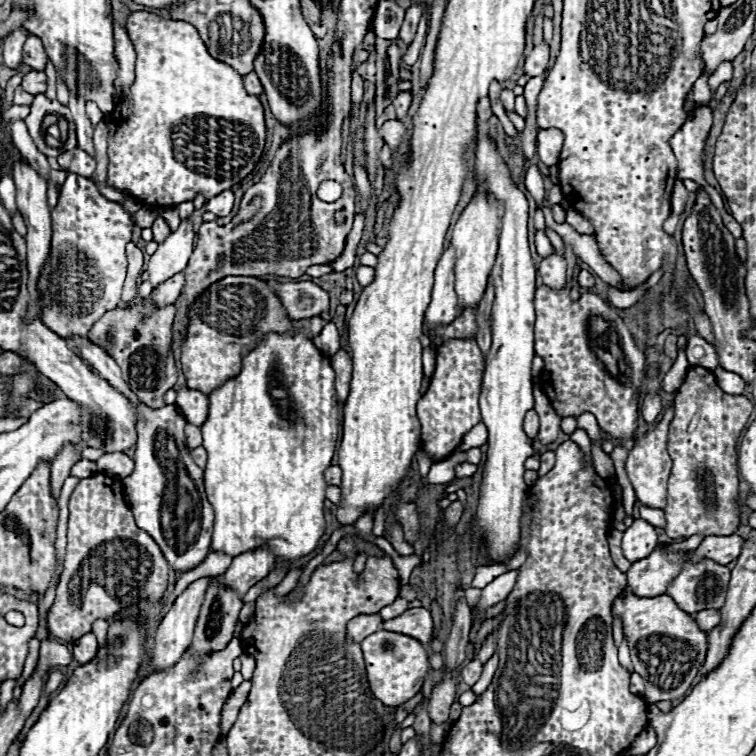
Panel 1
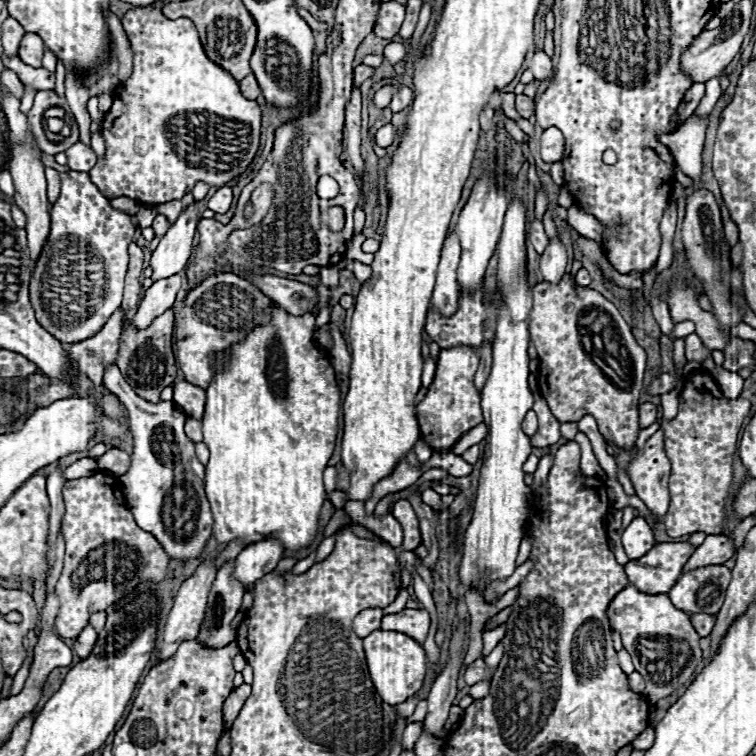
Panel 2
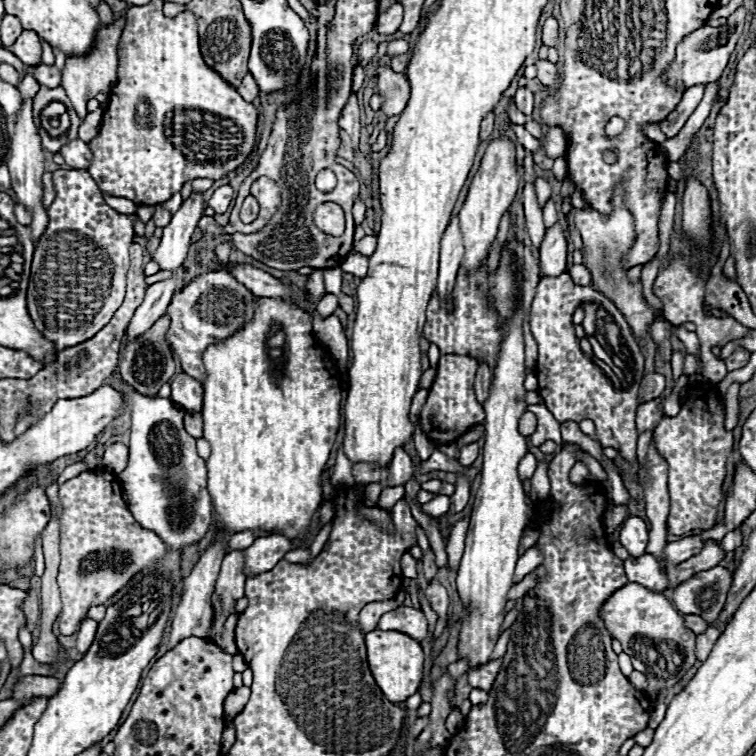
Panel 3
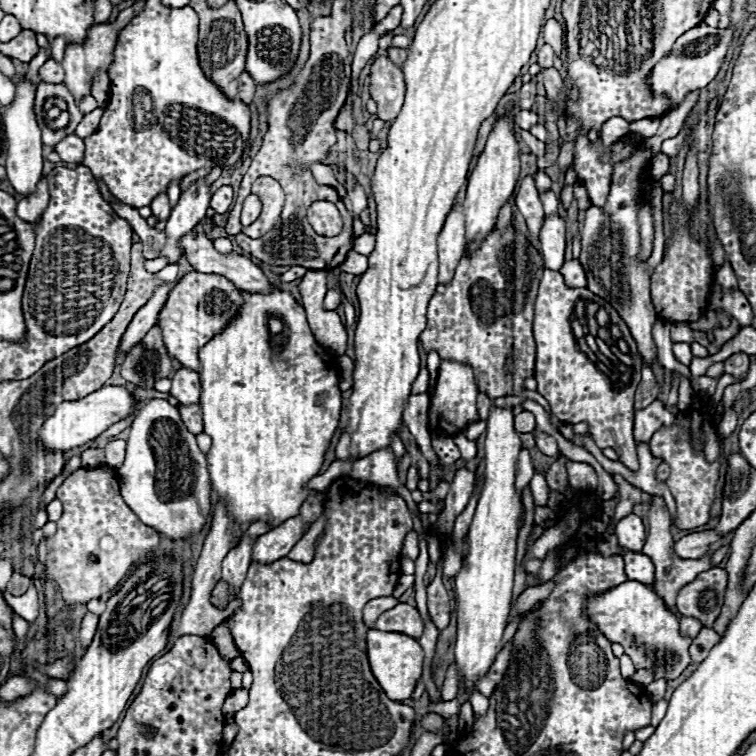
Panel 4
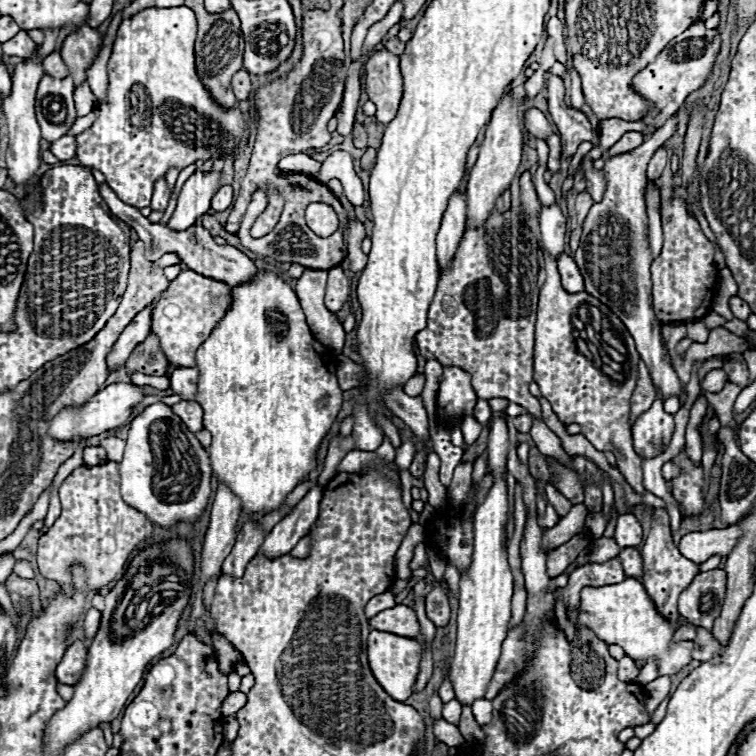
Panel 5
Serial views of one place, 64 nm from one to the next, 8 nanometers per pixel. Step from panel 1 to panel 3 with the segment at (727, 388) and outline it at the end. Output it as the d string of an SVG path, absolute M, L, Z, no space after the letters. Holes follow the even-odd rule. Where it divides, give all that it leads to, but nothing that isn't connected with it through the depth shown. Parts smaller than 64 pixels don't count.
M732 382L724 394L724 402L726 402L726 428L732 430L738 422L738 390L740 390L740 382Z

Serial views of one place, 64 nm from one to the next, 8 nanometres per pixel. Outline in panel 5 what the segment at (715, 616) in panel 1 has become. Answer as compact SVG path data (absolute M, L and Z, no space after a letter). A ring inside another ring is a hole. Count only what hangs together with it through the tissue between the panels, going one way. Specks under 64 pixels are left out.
M686 622L684 626L680 626L674 634L674 640L694 640L696 638L696 626Z

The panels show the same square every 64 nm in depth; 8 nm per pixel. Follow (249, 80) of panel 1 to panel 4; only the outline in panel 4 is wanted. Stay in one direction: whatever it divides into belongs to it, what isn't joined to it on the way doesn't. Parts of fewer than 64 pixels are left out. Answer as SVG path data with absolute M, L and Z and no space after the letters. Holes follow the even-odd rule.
M244 72L244 74L240 76L238 98L240 98L240 100L244 100L246 104L250 104L250 102L252 102L252 98L254 98L254 92L256 92L256 82L254 82L254 78L252 78L248 72Z

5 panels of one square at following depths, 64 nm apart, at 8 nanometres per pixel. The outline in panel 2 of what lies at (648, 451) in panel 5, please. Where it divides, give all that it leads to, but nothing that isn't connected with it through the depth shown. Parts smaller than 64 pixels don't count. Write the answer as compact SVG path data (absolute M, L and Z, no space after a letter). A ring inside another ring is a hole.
M644 402L640 406L640 426L646 428L658 420L658 404L654 402Z

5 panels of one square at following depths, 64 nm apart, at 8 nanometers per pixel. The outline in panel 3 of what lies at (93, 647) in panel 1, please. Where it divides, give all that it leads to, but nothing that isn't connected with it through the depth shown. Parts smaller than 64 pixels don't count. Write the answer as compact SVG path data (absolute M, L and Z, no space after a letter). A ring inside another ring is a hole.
M86 618L86 620L82 622L82 626L80 626L80 630L78 630L78 642L76 642L78 652L82 652L82 654L88 652L90 644L92 644L92 640L94 640L94 636L96 636L96 628L98 628L98 624L96 624L94 620L90 620L90 618Z

